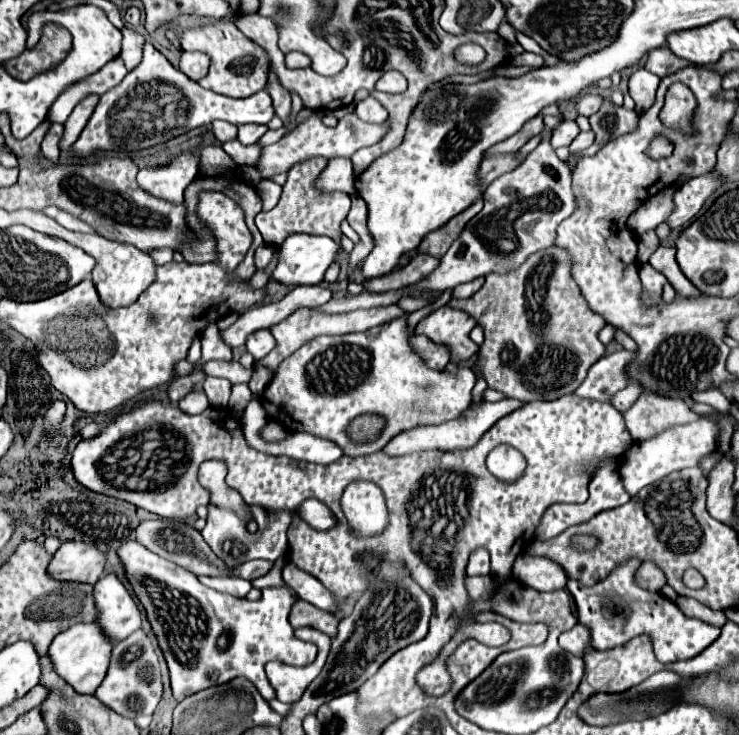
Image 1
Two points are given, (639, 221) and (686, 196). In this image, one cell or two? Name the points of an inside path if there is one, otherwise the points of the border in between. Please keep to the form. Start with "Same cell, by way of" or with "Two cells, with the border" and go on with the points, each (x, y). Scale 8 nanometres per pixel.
Two cells, with the border (663, 225), (663, 223), (666, 221), (666, 218), (670, 216), (670, 214), (672, 213), (673, 197), (674, 194), (677, 192), (677, 187)

